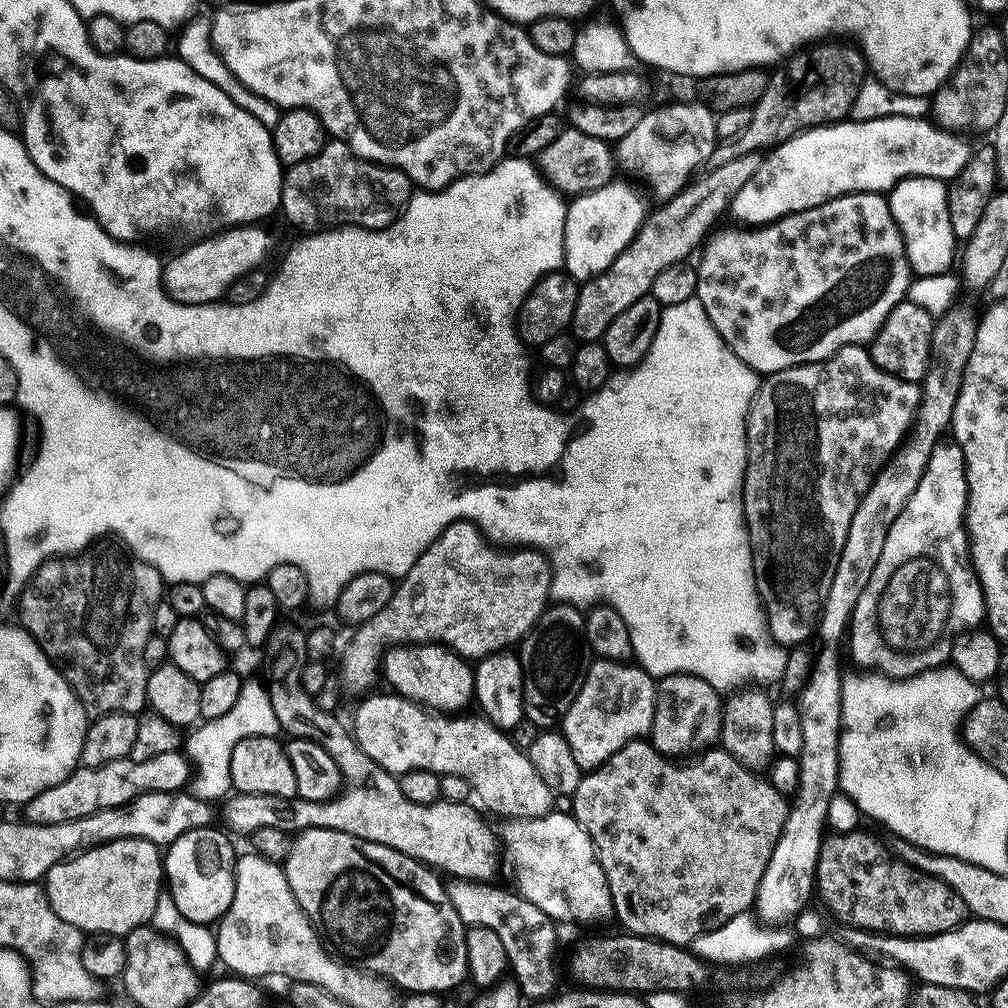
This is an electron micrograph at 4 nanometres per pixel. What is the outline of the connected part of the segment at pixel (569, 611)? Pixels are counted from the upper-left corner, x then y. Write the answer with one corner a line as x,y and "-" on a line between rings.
553,603
537,615
535,626
518,645
524,671
524,719
534,722
538,729
555,729
582,690
590,663
584,618
585,613
575,604

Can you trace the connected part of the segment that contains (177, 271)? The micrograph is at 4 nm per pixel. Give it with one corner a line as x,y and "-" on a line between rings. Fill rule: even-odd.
245,224
235,228
225,228
211,236
204,237
187,245
185,252
180,252
172,261
165,263
162,268
162,279
164,288
173,300
179,304
215,304
223,301
227,297
229,290
247,272
257,271
260,264
268,256
268,251
272,248
272,240
268,237
268,232
264,226
256,224

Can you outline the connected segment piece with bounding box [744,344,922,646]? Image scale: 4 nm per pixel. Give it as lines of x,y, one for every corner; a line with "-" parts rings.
848,344
844,348
840,348
829,360
819,360
813,364
799,364
793,368
778,370
777,372
765,375
763,379
761,379
760,389
756,391
756,396
752,400
752,408
748,411
748,461
746,462
746,470
744,471
744,527
748,534
748,544
752,548
752,569
756,575
756,593
760,595
760,607
764,610
766,629
769,637
771,637
777,645
800,646
805,643
804,639
806,639
811,632
813,635
814,629
818,624
820,609
824,607
824,599
830,590
830,582
834,582
834,570
838,566
838,558
846,546
846,534
850,530
850,522
854,518
854,512
858,510
858,506
870,490
872,483
876,480
876,476
879,474
881,468
888,463
890,457
901,447
902,441
909,435
910,429
913,427
914,421
920,410
921,397
922,388
919,383
911,380
899,380
894,374
882,370
872,360
871,351
869,351
867,347
859,344

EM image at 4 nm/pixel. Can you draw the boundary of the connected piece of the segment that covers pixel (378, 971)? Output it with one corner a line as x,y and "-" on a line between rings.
311,828
306,832
299,833
293,839
292,850
282,866
282,875
288,880
288,891
294,894
298,906
312,921
312,927
331,945
334,952
334,947
336,947
337,953
335,952
335,955
341,961
347,962
349,965
355,966
376,978
389,976
398,987
405,988
403,991
408,994
418,992
445,994
444,992
450,991
455,984
460,984
463,980
466,980
468,976
468,951
464,937
466,925
460,921
458,910
454,910
454,906
450,902
445,881
440,881
439,878
441,879
441,877
428,865
421,864
419,860
410,858
390,846
382,846
378,842
370,842
329,828

